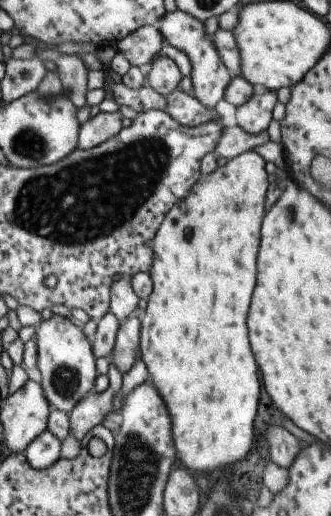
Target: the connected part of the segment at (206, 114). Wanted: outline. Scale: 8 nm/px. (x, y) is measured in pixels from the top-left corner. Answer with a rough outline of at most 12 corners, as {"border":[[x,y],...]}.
{"border":[[181,89],[165,97],[163,109],[175,122],[194,127],[220,118]]}

